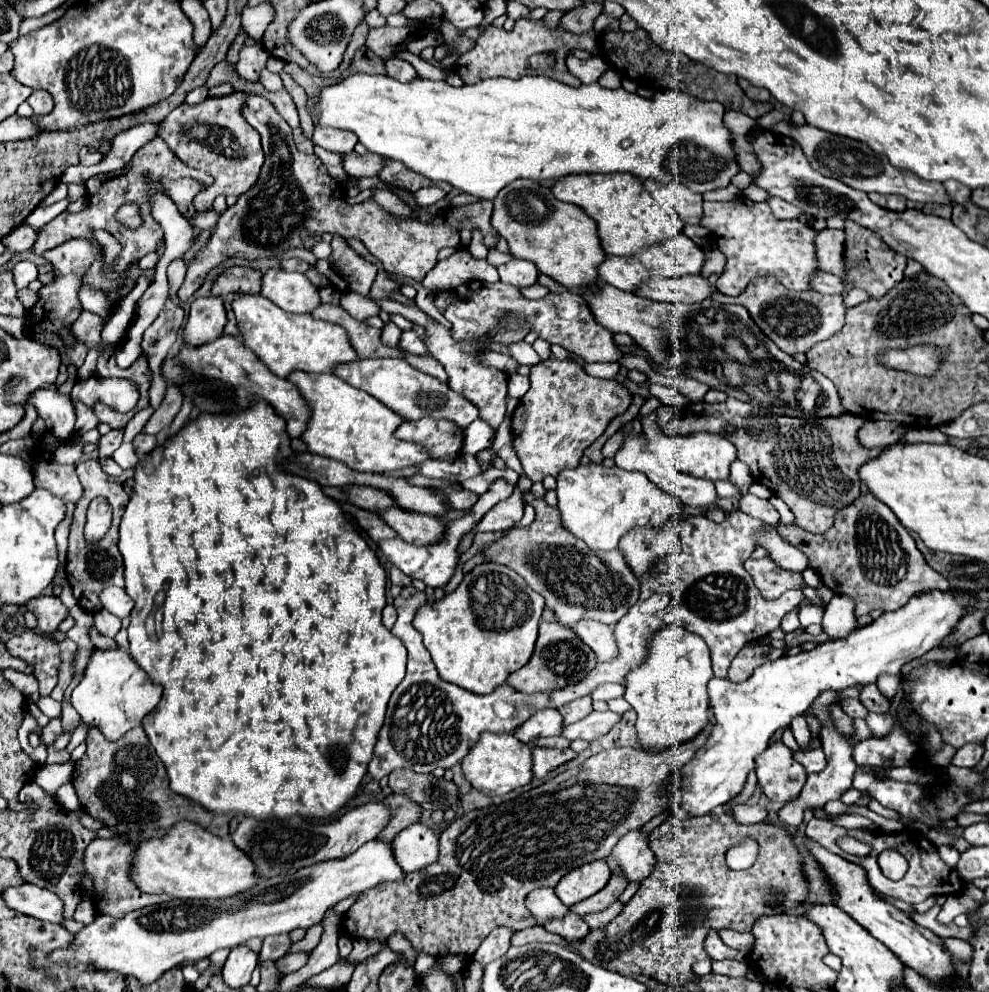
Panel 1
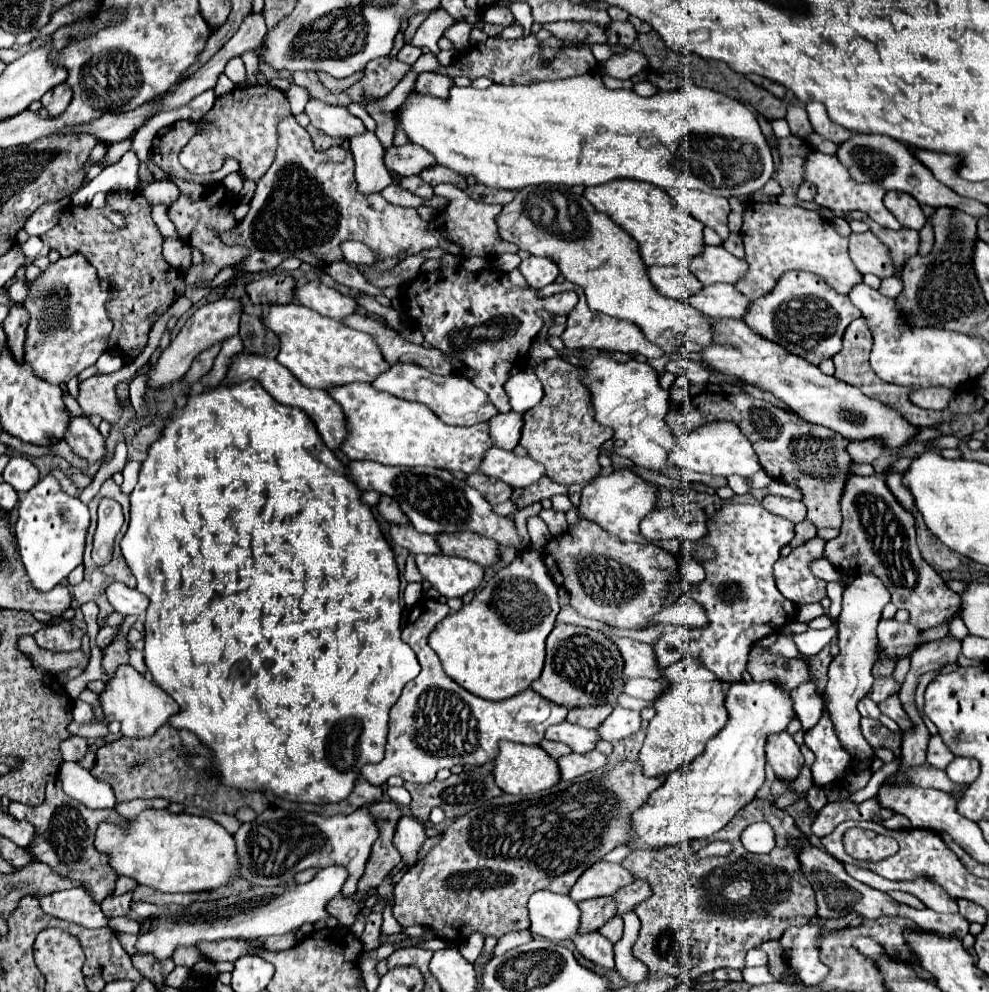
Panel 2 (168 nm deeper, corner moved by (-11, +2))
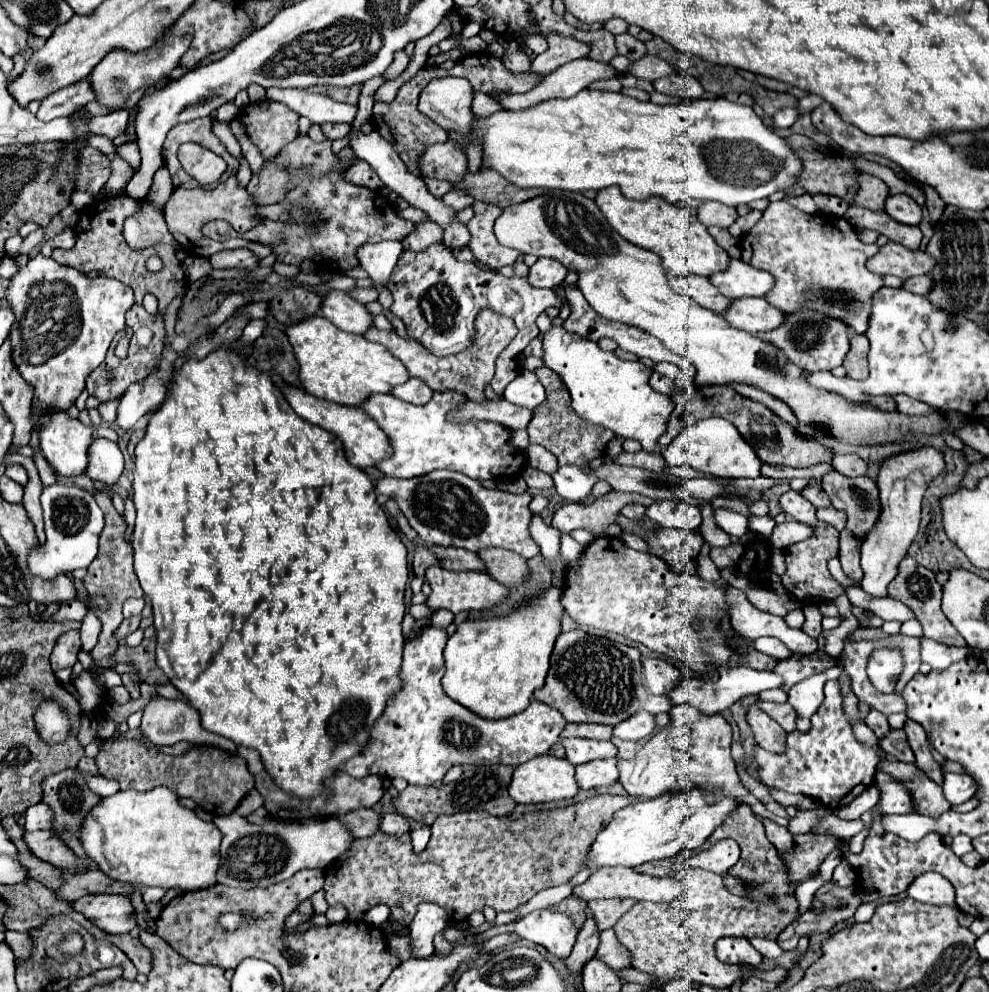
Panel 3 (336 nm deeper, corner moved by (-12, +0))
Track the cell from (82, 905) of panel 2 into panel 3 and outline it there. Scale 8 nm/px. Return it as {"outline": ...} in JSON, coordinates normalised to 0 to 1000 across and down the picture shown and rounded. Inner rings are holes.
{"outline":[[[85,902],[73,908],[73,916],[107,941],[129,941],[138,934],[133,910],[125,902]]]}

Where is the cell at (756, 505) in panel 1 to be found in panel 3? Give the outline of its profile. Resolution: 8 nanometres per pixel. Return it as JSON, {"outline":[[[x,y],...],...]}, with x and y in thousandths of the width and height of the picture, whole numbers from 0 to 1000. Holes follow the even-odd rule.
{"outline":[[[795,495],[789,499],[789,511],[793,517],[801,519],[805,525],[813,527],[813,529],[819,529],[819,531],[825,531],[827,529],[827,523],[825,523],[825,511],[815,505],[811,499],[807,499],[805,495]]]}

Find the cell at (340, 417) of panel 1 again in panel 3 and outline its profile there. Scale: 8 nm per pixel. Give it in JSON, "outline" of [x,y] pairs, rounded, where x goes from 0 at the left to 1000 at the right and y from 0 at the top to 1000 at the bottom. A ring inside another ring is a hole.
{"outline":[[[443,394],[443,396],[439,396],[439,400],[433,408],[417,408],[417,406],[408,406],[406,402],[400,402],[396,398],[384,398],[384,396],[378,396],[370,404],[366,404],[362,410],[380,422],[382,430],[392,439],[392,443],[396,447],[396,459],[392,463],[382,465],[380,473],[386,475],[388,479],[408,481],[408,483],[421,481],[421,479],[431,479],[433,475],[439,475],[439,473],[463,475],[477,483],[522,481],[522,477],[530,469],[530,461],[528,461],[528,455],[522,455],[522,451],[518,451],[518,447],[514,447],[516,432],[506,430],[504,426],[495,426],[495,424],[471,426],[471,428],[459,428],[459,426],[451,424],[451,420],[449,420],[451,414],[461,410],[461,406],[465,406],[465,402],[469,402],[469,398],[459,396],[459,394]]]}

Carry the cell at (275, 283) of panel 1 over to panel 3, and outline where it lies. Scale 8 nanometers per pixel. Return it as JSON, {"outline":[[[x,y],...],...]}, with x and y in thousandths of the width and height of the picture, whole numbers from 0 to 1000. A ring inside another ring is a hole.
{"outline":[[[334,291],[328,297],[324,318],[352,336],[366,338],[372,330],[376,330],[376,318],[372,316],[372,311],[360,301],[356,301],[352,295],[340,291]]]}

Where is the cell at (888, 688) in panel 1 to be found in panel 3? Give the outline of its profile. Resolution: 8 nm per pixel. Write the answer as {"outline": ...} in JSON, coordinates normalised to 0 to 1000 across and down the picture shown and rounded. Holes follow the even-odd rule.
{"outline":[[[930,644],[930,662],[932,668],[942,674],[959,674],[963,668],[977,664],[977,652],[959,652],[940,644]]]}

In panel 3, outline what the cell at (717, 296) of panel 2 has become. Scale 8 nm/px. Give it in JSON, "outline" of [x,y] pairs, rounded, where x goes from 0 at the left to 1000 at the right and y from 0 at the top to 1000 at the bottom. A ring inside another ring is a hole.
{"outline":[[[768,299],[740,301],[730,320],[742,332],[750,332],[760,338],[766,334],[781,334],[793,324],[793,316],[785,314],[775,301]]]}

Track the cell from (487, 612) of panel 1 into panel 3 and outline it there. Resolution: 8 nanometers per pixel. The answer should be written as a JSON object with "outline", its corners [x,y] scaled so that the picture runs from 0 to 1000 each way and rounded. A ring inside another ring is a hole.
{"outline":[[[550,592],[510,622],[469,624],[449,652],[449,697],[485,723],[508,725],[530,717],[538,699],[550,691],[556,672],[556,658],[566,640],[570,618],[566,602],[566,594]]]}

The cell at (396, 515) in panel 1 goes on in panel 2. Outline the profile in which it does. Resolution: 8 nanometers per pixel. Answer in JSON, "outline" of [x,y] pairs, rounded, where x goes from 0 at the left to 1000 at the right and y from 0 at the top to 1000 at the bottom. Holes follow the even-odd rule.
{"outline":[[[458,537],[458,539],[442,539],[442,547],[446,549],[450,559],[468,561],[474,566],[484,568],[486,572],[496,572],[507,566],[505,547],[496,545],[488,539],[480,537]]]}

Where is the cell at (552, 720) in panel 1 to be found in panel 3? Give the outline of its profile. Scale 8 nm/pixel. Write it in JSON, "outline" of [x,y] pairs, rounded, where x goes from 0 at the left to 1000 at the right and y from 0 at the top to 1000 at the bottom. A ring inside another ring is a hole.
{"outline":[[[574,743],[566,745],[566,749],[572,755],[572,765],[578,771],[595,769],[601,765],[615,765],[623,763],[625,755],[619,751],[619,747],[599,747],[599,745],[588,745],[588,743]]]}

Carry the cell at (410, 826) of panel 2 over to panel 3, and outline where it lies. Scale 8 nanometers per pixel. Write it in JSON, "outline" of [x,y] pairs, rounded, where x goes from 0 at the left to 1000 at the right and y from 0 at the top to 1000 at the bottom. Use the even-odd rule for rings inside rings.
{"outline":[[[390,820],[390,822],[386,822],[384,838],[392,840],[396,844],[406,844],[406,842],[415,840],[415,832],[413,832],[413,826],[406,824],[404,820]]]}

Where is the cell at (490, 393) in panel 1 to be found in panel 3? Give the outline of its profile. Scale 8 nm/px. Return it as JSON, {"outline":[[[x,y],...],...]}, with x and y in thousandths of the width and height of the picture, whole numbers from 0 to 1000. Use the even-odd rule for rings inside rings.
{"outline":[[[441,245],[427,255],[408,253],[390,289],[398,299],[394,314],[408,324],[413,338],[429,346],[431,352],[441,360],[449,360],[451,354],[473,352],[481,340],[479,324],[489,311],[497,311],[510,320],[520,322],[524,336],[506,356],[502,364],[502,378],[495,384],[502,398],[508,398],[510,390],[526,376],[524,358],[528,358],[530,350],[540,340],[544,340],[544,318],[554,309],[566,311],[570,307],[576,307],[574,303],[568,303],[560,291],[538,289],[532,279],[510,279],[506,275],[487,273],[479,265],[467,265],[449,245]]]}

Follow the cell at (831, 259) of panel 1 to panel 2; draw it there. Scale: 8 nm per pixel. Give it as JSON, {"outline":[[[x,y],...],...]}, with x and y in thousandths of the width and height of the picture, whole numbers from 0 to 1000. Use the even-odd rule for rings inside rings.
{"outline":[[[881,233],[860,235],[858,257],[860,257],[865,269],[873,277],[883,275],[883,277],[895,281],[895,279],[903,279],[907,275],[897,247],[893,247],[893,243],[889,243],[889,239],[885,239]]]}

